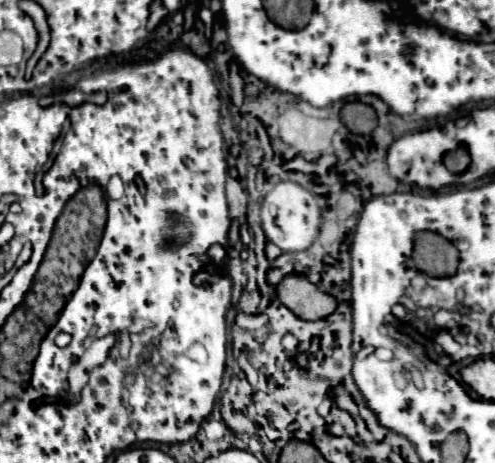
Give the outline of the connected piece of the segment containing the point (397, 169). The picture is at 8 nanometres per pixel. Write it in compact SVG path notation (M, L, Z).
M443 128L411 132L401 136L389 146L387 166L389 166L389 172L405 184L417 184L421 188L441 188L455 182L455 174L449 174L443 166L443 154L451 148L455 148L455 138L449 136L447 130Z

